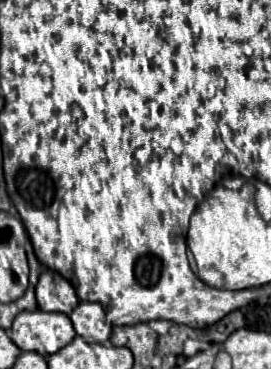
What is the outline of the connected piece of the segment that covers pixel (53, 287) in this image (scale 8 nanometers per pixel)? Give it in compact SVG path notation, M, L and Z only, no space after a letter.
M45 270L39 276L35 294L37 294L39 308L45 312L69 314L79 304L79 298L77 298L73 286L63 276L59 276L57 272L51 272L51 270Z

